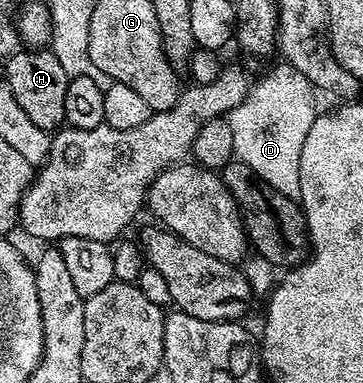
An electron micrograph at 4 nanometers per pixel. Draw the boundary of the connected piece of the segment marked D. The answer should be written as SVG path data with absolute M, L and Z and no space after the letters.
M279 64L259 83L251 85L246 99L228 115L235 159L248 164L276 192L295 200L300 199L300 152L304 152L304 139L316 117L314 97L315 88L304 72Z

